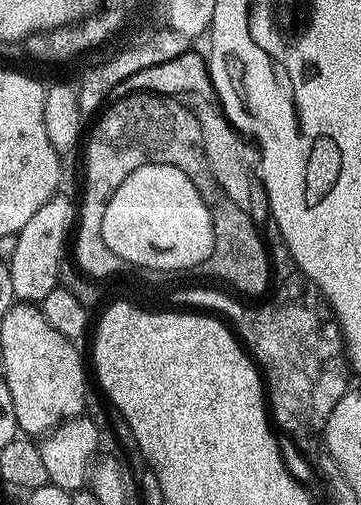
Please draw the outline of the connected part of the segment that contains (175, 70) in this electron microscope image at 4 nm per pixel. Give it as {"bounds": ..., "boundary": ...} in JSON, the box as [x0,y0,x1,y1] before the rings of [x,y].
{"bounds":[109,50,271,220],"boundary":[[[191,50],[171,58],[168,62],[157,63],[146,70],[139,70],[131,77],[125,78],[118,85],[113,86],[109,99],[116,101],[122,96],[138,92],[138,84],[142,84],[142,92],[155,92],[166,96],[176,96],[179,100],[185,100],[188,106],[192,106],[194,116],[202,123],[202,132],[205,133],[206,152],[210,152],[210,164],[214,164],[214,174],[225,185],[226,191],[246,212],[254,212],[254,220],[271,219],[270,200],[266,196],[266,188],[262,185],[259,173],[250,169],[246,161],[246,148],[242,145],[243,137],[240,135],[234,123],[226,116],[222,109],[220,98],[214,89],[214,83],[210,77],[210,66],[205,55],[198,50]]]}

